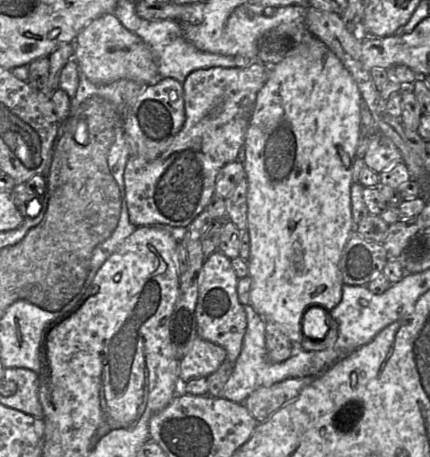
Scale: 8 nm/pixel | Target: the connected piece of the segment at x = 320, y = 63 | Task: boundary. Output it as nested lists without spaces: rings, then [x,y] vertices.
[[[313,37],[310,41],[302,42],[295,50],[291,52],[291,55],[280,61],[275,65],[270,66],[270,71],[268,75],[268,79],[264,86],[260,89],[257,94],[255,106],[249,121],[249,125],[246,132],[244,148],[245,148],[245,158],[244,158],[244,170],[245,177],[248,182],[248,194],[247,194],[247,205],[248,205],[248,213],[247,213],[247,230],[250,235],[250,256],[248,259],[248,270],[249,277],[251,278],[251,290],[250,290],[250,300],[251,305],[255,309],[255,311],[266,321],[272,322],[276,324],[292,341],[294,346],[296,347],[296,351],[298,351],[298,347],[302,340],[304,339],[304,335],[302,333],[302,318],[304,313],[311,307],[320,306],[327,311],[331,311],[335,308],[341,301],[342,298],[342,290],[343,290],[343,281],[341,277],[341,273],[339,271],[339,261],[342,255],[342,251],[351,235],[351,233],[355,230],[355,226],[352,218],[351,211],[351,187],[352,187],[352,171],[353,164],[356,157],[356,149],[360,138],[361,132],[361,107],[362,107],[362,97],[360,91],[357,87],[356,82],[354,81],[351,73],[347,70],[344,64],[340,61],[340,59],[318,38]]]

